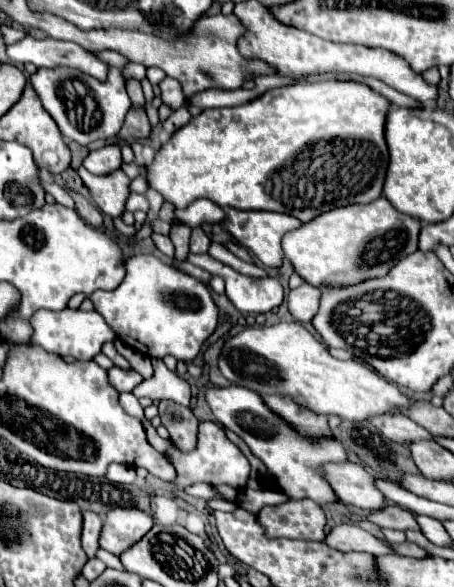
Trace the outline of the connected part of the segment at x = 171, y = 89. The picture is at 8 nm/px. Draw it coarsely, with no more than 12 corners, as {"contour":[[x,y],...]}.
{"contour":[[165,78],[161,98],[173,110],[183,106],[185,94],[179,80]]}

